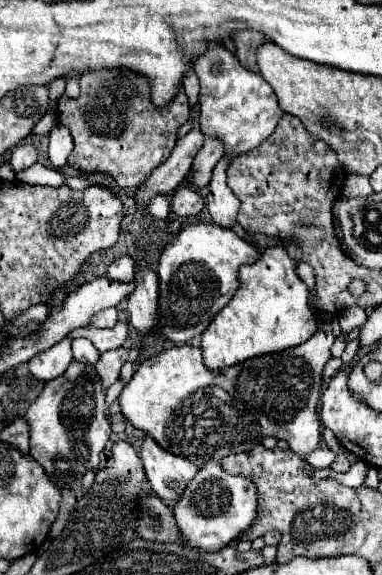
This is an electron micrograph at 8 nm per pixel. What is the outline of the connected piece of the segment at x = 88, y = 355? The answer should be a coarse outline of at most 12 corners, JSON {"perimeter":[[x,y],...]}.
{"perimeter":[[85,338],[72,343],[73,356],[80,362],[95,365],[100,353]]}

